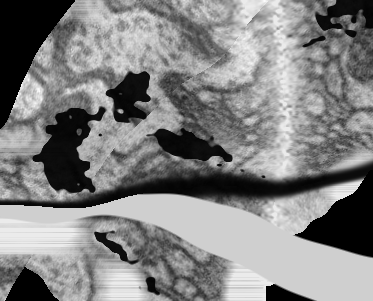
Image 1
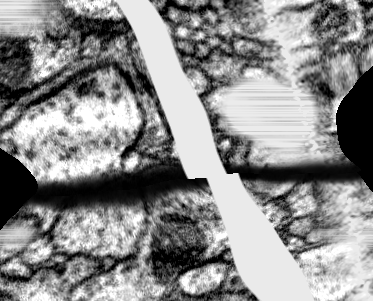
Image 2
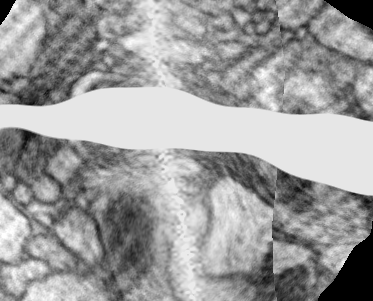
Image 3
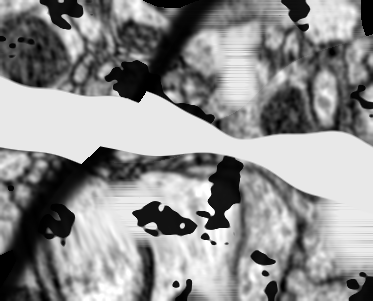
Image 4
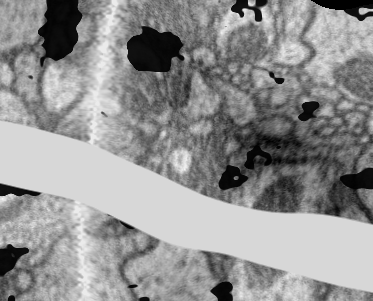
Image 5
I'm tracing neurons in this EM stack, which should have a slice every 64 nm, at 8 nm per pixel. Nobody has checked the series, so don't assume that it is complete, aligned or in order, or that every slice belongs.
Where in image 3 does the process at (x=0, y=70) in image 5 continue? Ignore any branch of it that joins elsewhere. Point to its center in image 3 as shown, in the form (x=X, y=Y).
(x=14, y=279)

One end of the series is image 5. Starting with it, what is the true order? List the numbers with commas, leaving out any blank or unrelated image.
5, 3, 1, 2, 4

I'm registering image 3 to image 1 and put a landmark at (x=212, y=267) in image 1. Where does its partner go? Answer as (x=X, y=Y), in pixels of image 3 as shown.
(x=42, y=157)

